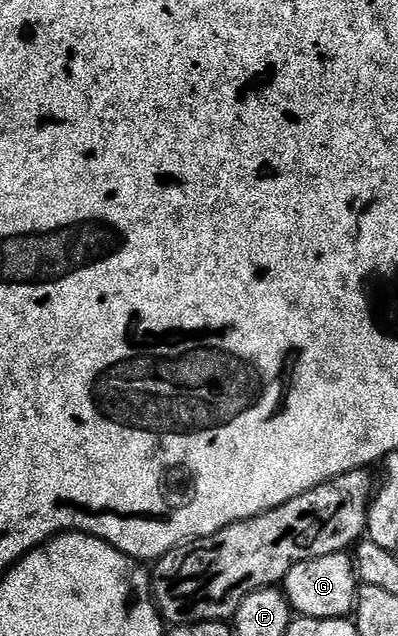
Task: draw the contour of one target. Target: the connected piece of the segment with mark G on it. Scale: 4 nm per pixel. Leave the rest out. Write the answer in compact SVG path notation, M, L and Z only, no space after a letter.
M343 552L308 560L296 564L287 572L284 579L284 593L290 602L291 611L303 618L345 618L355 609L360 583L358 573L354 571L354 560L349 553Z

